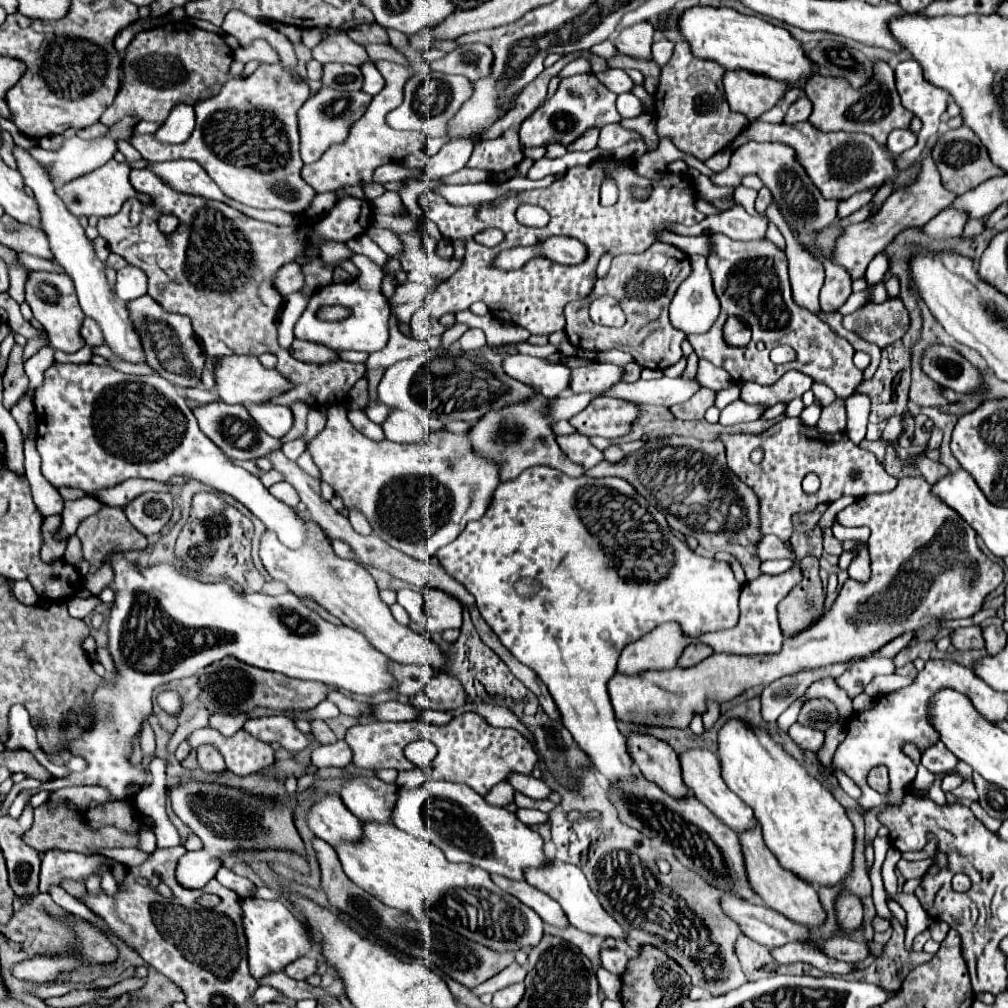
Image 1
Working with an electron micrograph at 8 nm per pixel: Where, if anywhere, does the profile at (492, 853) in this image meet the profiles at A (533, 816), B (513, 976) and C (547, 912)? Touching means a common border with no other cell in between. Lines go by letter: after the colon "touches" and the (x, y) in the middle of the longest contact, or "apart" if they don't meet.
A: touches (521, 820)
B: apart
C: touches (506, 877)

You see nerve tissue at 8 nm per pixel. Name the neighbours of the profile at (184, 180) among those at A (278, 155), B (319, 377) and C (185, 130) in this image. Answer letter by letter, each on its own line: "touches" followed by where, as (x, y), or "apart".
A: touches (203, 169)
B: touches (186, 193)
C: apart

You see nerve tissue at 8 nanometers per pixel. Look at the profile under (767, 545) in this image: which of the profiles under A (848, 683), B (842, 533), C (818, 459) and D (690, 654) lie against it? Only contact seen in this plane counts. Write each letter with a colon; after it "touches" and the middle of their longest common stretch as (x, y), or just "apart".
A: apart
B: apart
C: touches (776, 536)
D: apart

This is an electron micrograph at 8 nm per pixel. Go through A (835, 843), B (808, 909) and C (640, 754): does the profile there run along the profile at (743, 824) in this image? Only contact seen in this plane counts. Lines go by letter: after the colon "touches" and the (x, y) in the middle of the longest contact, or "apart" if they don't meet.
A: touches (733, 791)
B: touches (747, 830)
C: touches (681, 775)

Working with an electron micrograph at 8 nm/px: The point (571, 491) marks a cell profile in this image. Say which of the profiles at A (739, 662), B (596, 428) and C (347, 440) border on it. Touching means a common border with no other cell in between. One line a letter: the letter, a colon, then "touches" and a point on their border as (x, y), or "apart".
A: touches (609, 696)
B: apart
C: touches (470, 521)

